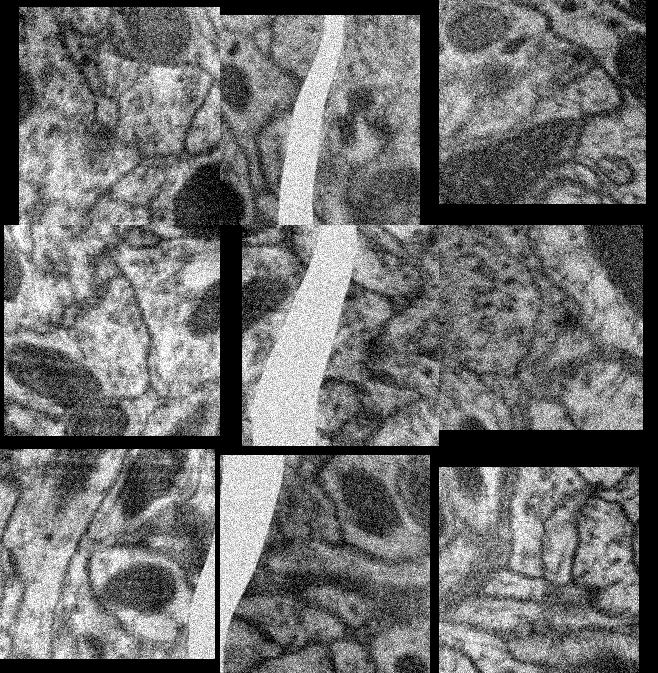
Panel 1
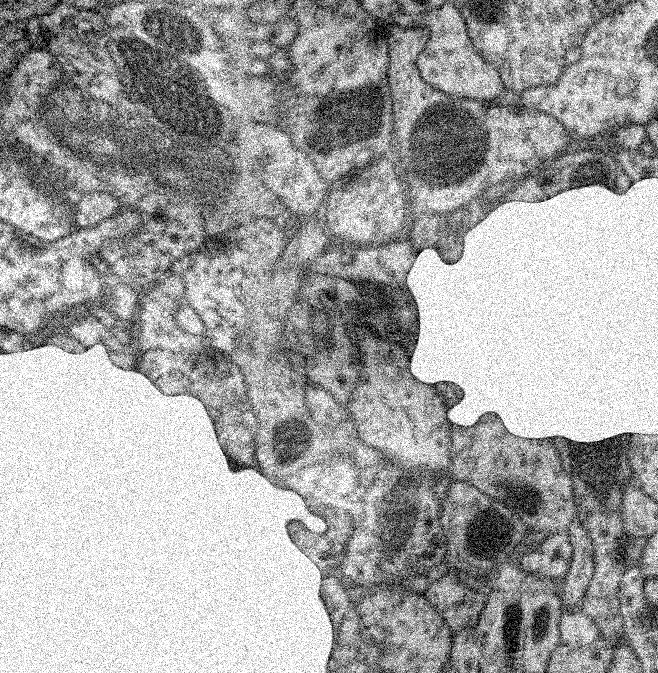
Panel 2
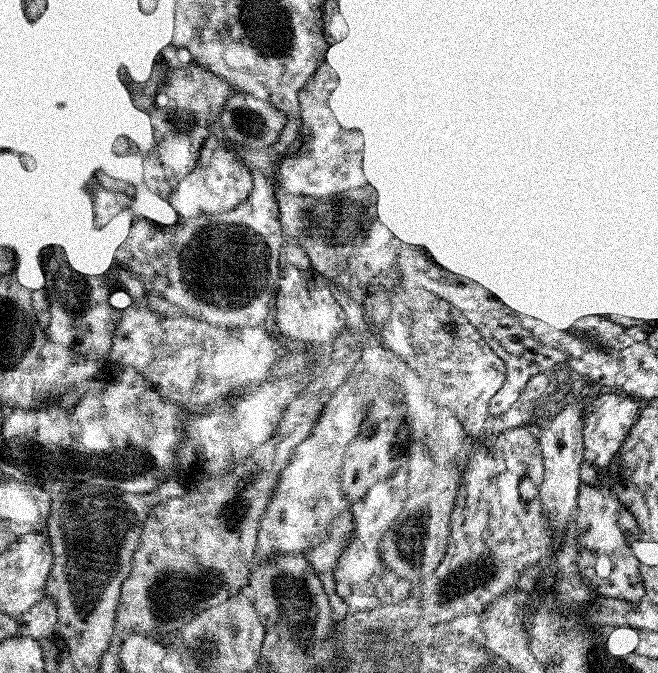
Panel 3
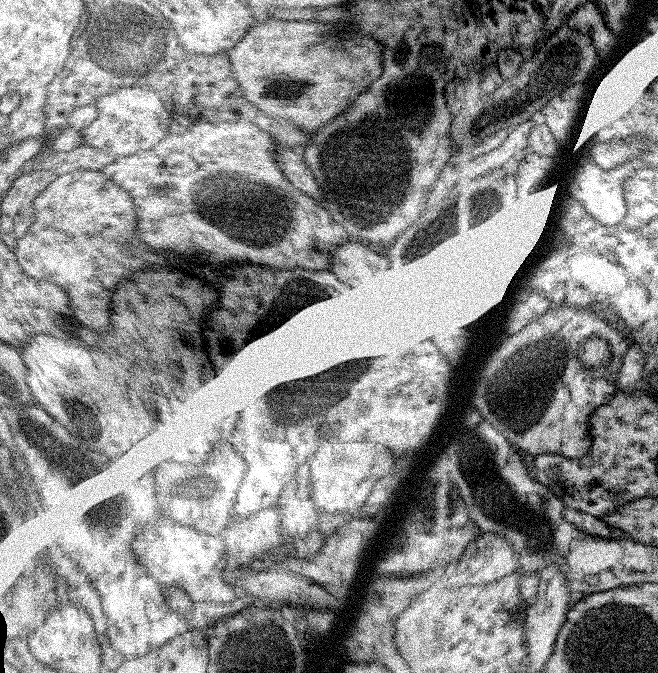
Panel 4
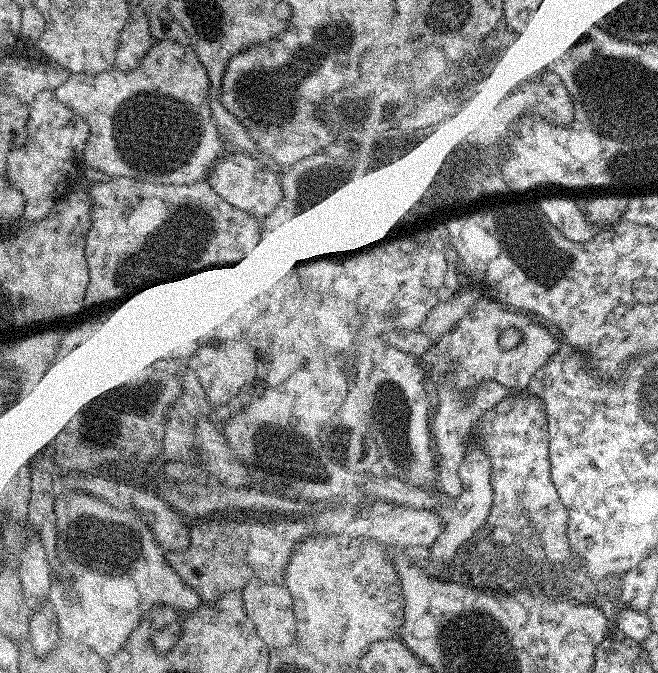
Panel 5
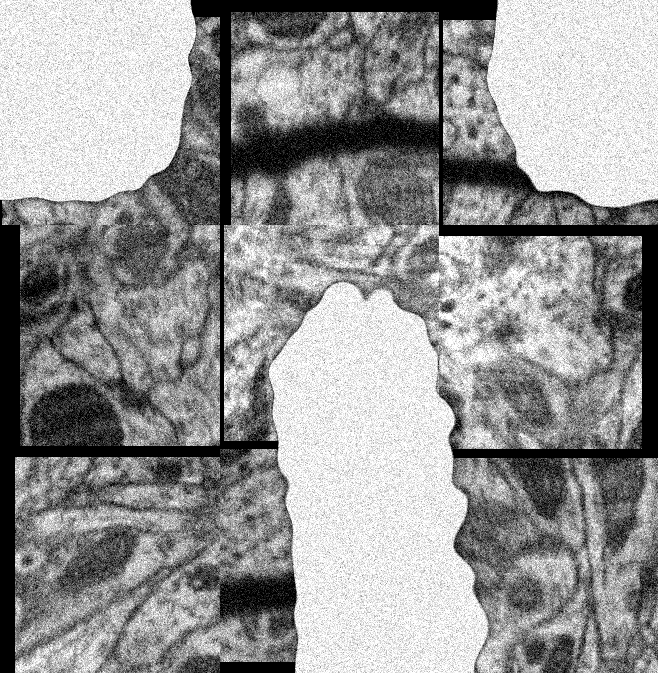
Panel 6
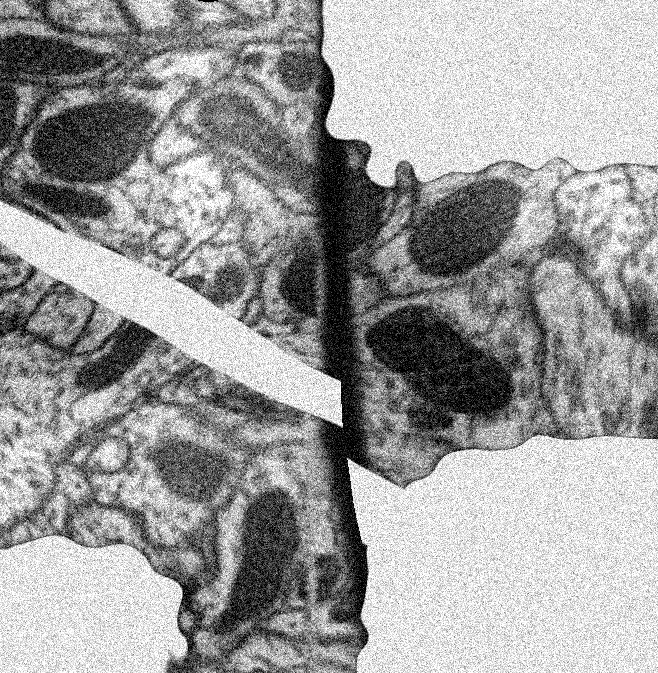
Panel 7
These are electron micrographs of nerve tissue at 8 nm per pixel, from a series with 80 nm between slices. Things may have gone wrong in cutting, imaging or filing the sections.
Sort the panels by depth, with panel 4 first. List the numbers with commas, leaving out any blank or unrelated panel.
4, 7, 5, 1, 6, 3, 2

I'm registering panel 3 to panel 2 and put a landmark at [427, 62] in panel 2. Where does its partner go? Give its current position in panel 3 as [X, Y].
[246, 186]

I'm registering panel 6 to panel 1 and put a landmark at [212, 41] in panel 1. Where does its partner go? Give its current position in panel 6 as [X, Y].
[87, 263]

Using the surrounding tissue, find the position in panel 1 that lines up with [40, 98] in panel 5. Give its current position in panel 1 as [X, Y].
[101, 193]

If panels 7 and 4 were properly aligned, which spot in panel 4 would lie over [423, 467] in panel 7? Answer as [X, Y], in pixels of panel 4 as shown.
[342, 483]

